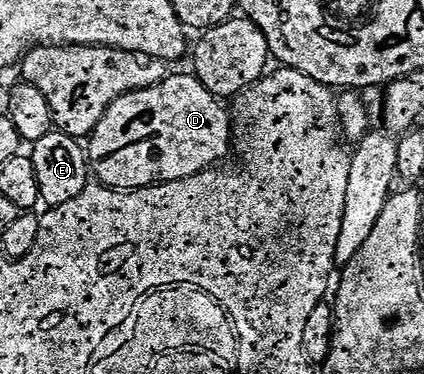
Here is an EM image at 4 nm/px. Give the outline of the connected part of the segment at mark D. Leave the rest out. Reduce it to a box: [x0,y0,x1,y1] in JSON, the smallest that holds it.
[87,73,235,192]

